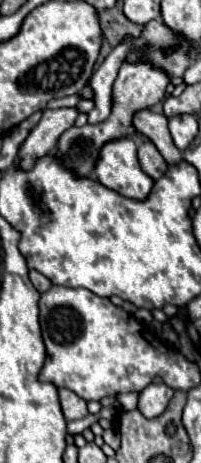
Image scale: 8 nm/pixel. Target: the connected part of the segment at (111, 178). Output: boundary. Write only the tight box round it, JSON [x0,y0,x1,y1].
[95,139,153,201]

